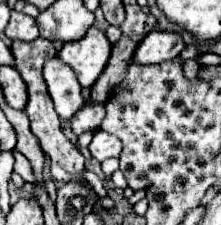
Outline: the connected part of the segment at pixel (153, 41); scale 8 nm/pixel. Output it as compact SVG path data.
M152 29L142 39L142 45L138 45L138 49L134 51L132 63L138 63L138 65L154 65L154 63L170 61L170 59L178 57L178 53L184 47L186 45L184 45L184 41L182 41L180 35L176 35L172 31Z

